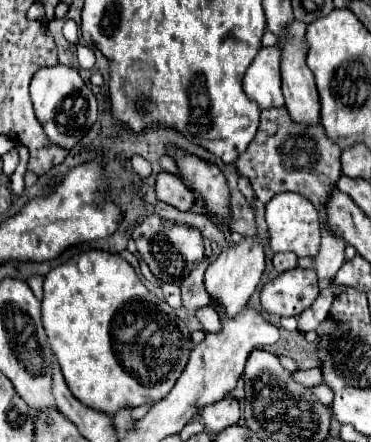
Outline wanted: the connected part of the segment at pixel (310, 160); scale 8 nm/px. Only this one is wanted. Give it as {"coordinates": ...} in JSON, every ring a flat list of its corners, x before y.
{"coordinates":[[281,106,261,112,257,134,245,154,235,160,235,168,239,176,251,180,253,192,261,202,269,202,275,194,291,190,305,196,319,212,323,212,329,194,333,194,337,178,341,176,339,156,341,148,325,134,323,126,297,126,297,122,289,120,285,106]]}

